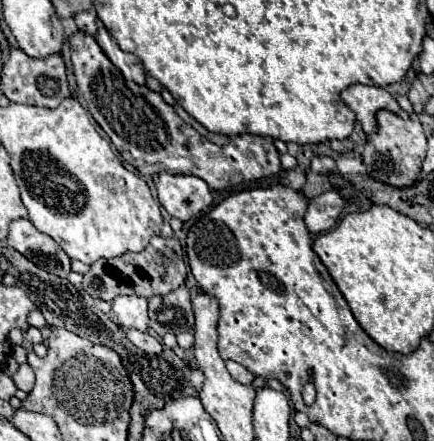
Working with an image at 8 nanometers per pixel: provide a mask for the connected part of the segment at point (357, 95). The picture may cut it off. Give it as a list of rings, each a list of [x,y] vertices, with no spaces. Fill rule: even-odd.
[[[352,84],[340,92],[342,102],[356,114],[356,120],[362,124],[362,130],[366,134],[376,132],[376,112],[378,110],[390,110],[400,114],[400,106],[396,100],[378,86],[362,86]]]

